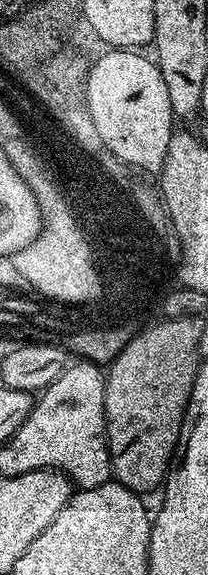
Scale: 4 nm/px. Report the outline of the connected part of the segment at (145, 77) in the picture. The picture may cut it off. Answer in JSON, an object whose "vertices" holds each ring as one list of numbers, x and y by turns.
{"vertices":[[110,48,105,51,98,60,92,62,94,71,90,84,90,100,92,102,93,115,96,117,96,130,103,139,103,143,117,156,122,163,137,171,156,174,165,164,167,147,171,143,175,132,175,116,171,107,171,98,167,86,163,81,163,75,157,69,152,60,144,57,144,52,132,49]]}

